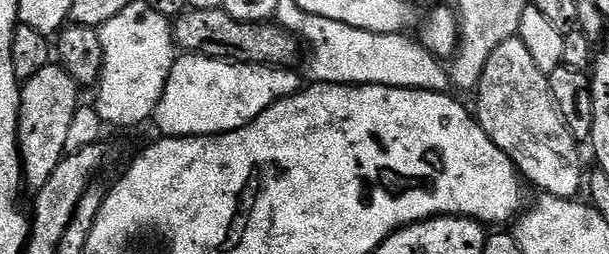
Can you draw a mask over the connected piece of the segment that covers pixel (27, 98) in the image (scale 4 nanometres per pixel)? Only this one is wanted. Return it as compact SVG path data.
M50 63L21 85L21 106L17 116L17 149L23 162L23 185L36 191L51 179L55 167L69 149L69 136L79 108L79 86L60 64Z

